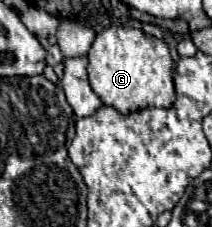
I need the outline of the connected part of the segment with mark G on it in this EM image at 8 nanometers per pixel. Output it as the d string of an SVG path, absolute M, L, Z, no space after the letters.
M111 23L97 33L89 49L89 83L105 105L115 107L121 113L129 113L143 107L171 107L175 101L173 89L173 59L165 41L145 33L139 27L127 27Z

